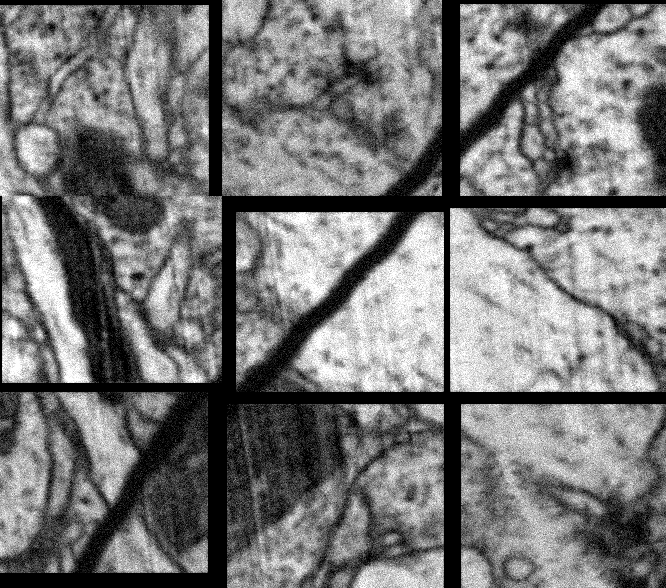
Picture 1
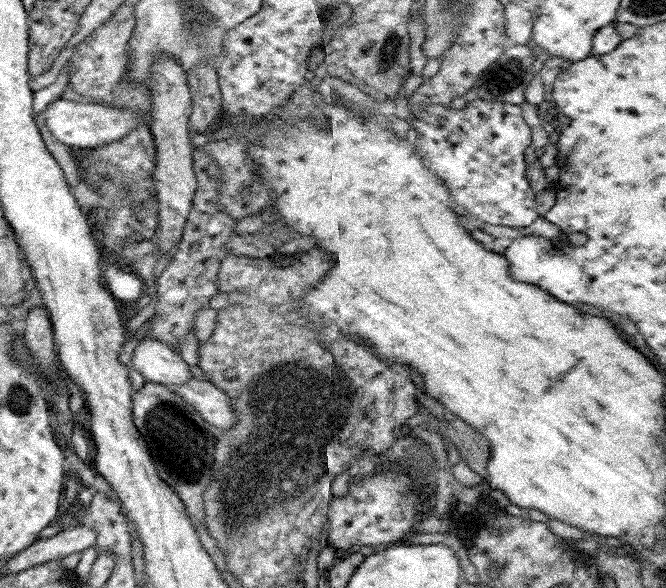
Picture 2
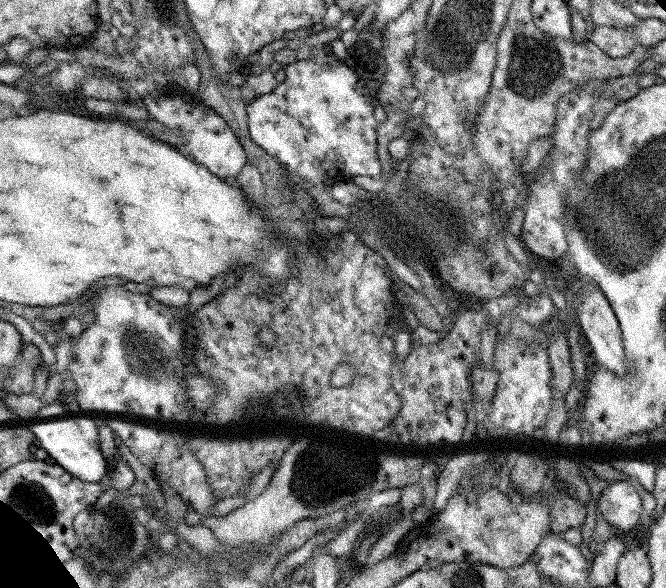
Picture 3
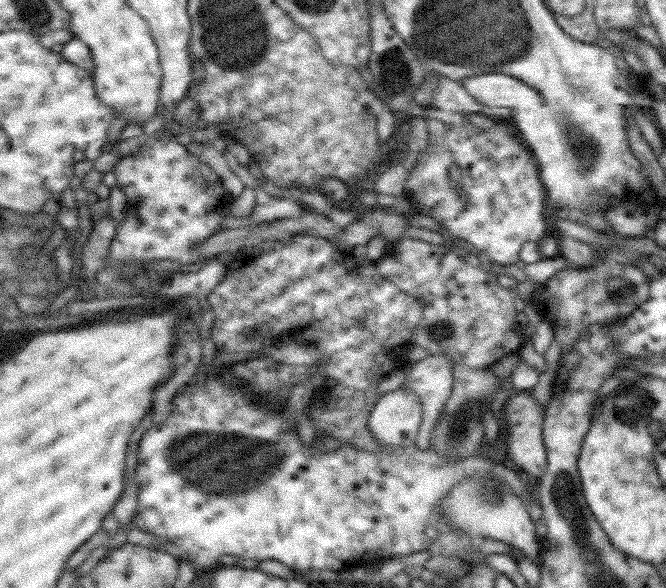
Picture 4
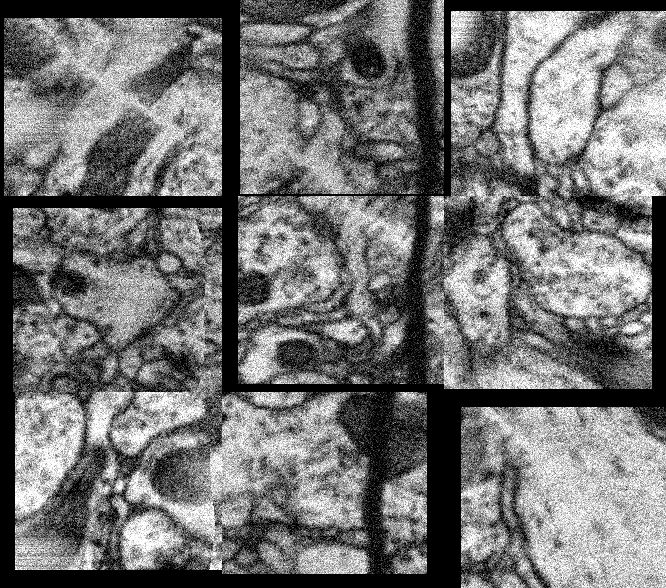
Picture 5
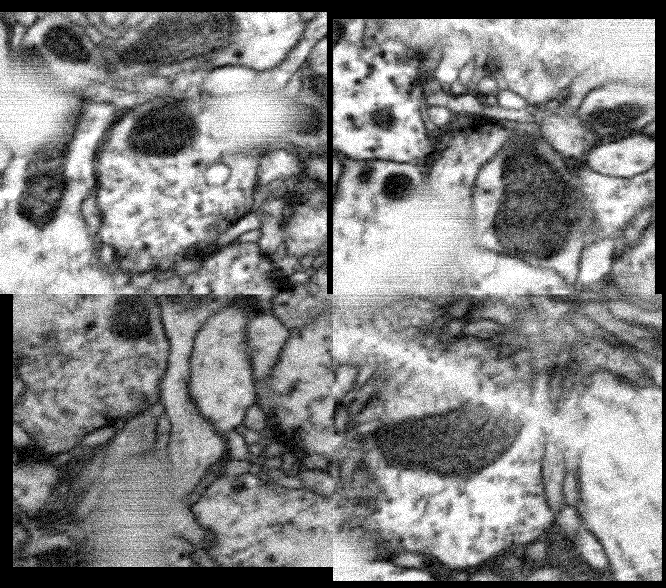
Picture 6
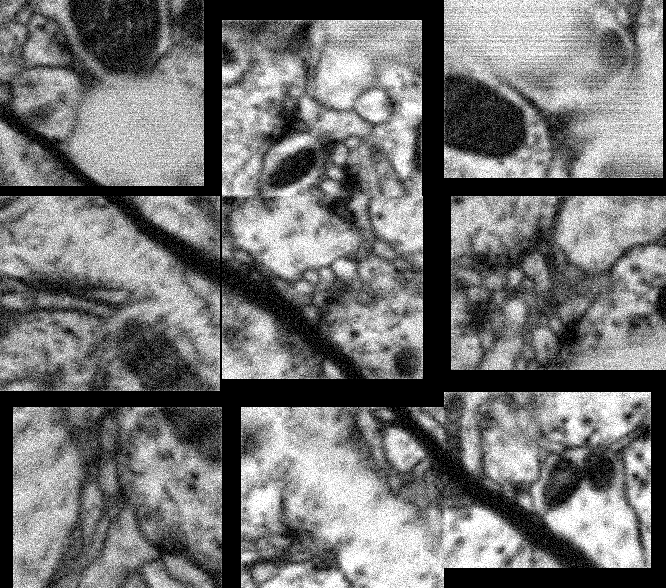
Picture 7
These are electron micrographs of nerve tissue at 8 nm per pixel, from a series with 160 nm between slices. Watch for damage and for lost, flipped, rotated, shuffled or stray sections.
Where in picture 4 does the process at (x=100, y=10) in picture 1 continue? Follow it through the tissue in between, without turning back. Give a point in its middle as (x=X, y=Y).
(x=615, y=7)

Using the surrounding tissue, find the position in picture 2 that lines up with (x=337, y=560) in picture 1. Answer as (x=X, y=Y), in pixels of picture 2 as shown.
(x=334, y=556)

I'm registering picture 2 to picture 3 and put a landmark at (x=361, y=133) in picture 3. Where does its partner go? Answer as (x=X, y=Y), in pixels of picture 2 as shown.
(x=440, y=144)

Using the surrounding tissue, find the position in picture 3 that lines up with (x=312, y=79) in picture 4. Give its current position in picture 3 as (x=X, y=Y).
(x=467, y=135)

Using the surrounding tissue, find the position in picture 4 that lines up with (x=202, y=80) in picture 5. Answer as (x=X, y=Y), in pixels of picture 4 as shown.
(x=483, y=115)

